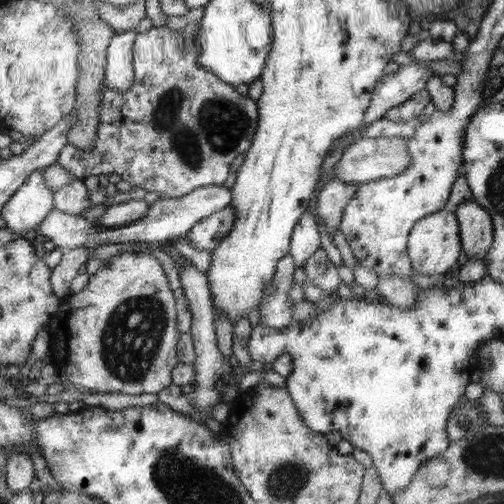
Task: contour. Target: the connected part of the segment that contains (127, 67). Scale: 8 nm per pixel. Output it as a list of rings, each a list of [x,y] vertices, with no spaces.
[[[122,31],[113,36],[108,50],[108,66],[105,72],[105,86],[114,92],[130,90],[135,80],[132,45],[137,31]]]

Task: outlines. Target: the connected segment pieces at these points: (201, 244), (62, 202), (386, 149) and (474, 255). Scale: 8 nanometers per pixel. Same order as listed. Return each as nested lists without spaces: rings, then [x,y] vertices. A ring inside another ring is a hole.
[[[230,204],[224,210],[215,212],[198,222],[188,232],[188,238],[199,250],[213,250],[231,234],[236,220],[234,207]]]
[[[74,177],[68,185],[54,192],[54,204],[56,209],[71,215],[82,214],[93,205],[84,180],[78,177]]]
[[[400,136],[362,137],[348,145],[342,158],[335,164],[336,178],[346,184],[364,184],[396,176],[410,165],[410,154],[406,150],[406,138]]]
[[[469,199],[454,207],[461,222],[462,245],[469,260],[484,260],[493,244],[493,221],[477,201]]]

